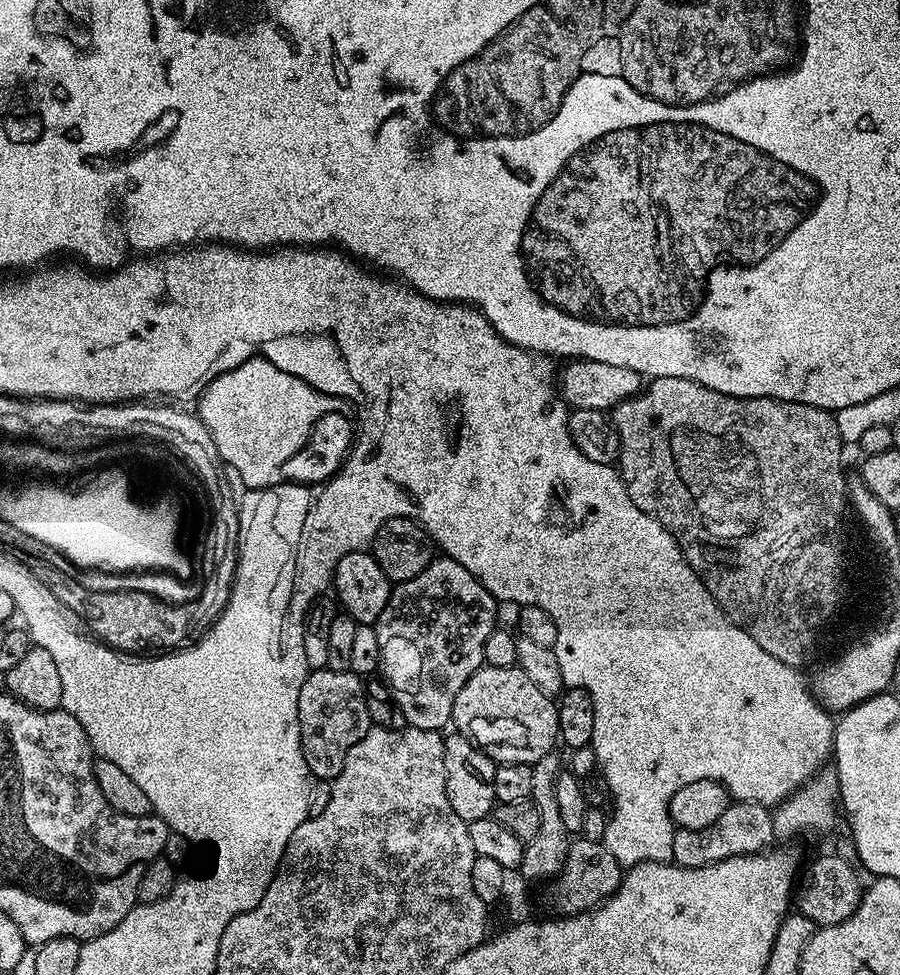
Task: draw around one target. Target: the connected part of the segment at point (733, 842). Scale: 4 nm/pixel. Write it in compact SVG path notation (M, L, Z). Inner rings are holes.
M747 802L729 803L726 814L718 818L718 822L706 826L706 830L686 830L676 828L672 833L671 863L680 868L701 868L707 864L717 864L726 858L735 856L753 856L755 852L763 852L774 840L772 812L769 805L750 804Z

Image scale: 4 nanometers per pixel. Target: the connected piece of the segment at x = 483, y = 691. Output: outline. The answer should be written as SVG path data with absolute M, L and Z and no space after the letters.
M519 668L478 669L454 698L451 727L497 764L536 764L557 747L557 701L544 696Z

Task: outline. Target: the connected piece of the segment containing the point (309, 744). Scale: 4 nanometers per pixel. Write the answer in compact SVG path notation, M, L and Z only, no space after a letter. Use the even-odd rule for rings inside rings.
M317 668L309 671L306 682L302 682L302 691L298 693L298 726L300 727L300 741L302 742L302 754L306 758L306 766L312 771L313 777L317 780L333 781L338 774L342 774L342 765L346 763L346 754L350 754L350 746L354 746L367 734L368 729L373 727L371 719L367 716L365 681L359 676L355 676L352 672L339 672L338 670L330 670L326 668Z

